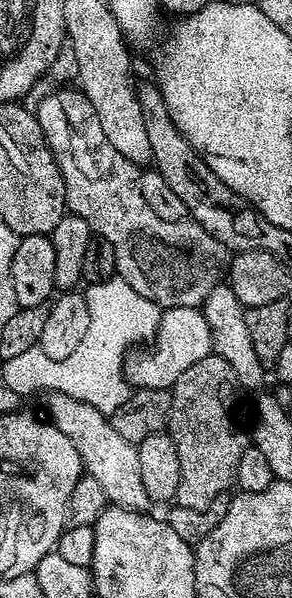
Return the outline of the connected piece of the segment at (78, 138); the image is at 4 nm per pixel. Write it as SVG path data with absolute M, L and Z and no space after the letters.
M62 88L44 97L36 107L38 125L64 178L67 209L84 218L95 237L112 242L117 275L128 282L136 294L144 294L144 298L161 309L201 309L208 294L223 283L231 253L194 220L164 222L164 218L148 207L144 194L140 194L139 165L128 162L128 158L108 142L92 102L88 102L81 90L71 88Z

